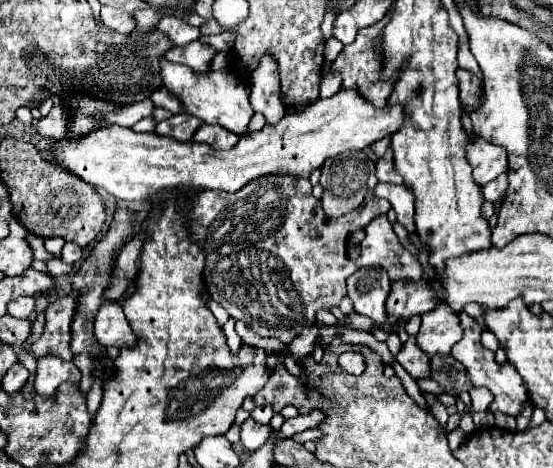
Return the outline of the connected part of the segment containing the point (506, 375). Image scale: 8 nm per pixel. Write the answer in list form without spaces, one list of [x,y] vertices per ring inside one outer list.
[[[476,321],[476,324],[472,328],[463,329],[464,334],[461,340],[459,340],[459,344],[455,344],[453,346],[453,358],[455,360],[459,360],[463,366],[465,366],[465,370],[467,370],[467,374],[469,374],[469,378],[471,378],[471,384],[475,386],[475,388],[487,388],[491,394],[493,394],[493,402],[489,404],[489,412],[503,412],[503,414],[509,414],[509,416],[517,416],[519,414],[519,410],[521,410],[521,404],[525,402],[525,400],[529,400],[527,398],[527,390],[523,388],[523,382],[521,382],[521,376],[515,372],[515,368],[511,366],[511,364],[503,364],[503,366],[499,366],[497,362],[495,362],[495,354],[491,352],[491,350],[487,350],[487,348],[483,348],[481,346],[481,340],[479,340],[479,336],[482,334],[482,329]]]

